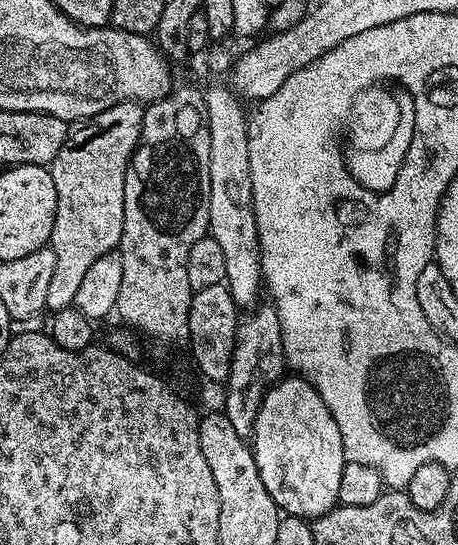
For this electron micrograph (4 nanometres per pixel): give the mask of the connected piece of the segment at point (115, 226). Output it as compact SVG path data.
M125 100L91 116L69 133L60 154L48 165L56 185L56 218L48 247L56 254L56 267L48 281L46 308L51 313L74 303L84 274L104 254L121 245L124 230L124 182L142 129L141 103Z

